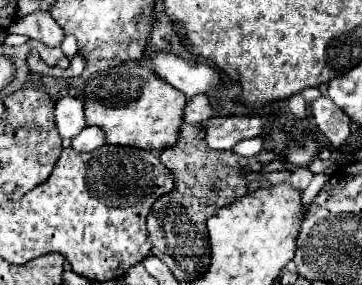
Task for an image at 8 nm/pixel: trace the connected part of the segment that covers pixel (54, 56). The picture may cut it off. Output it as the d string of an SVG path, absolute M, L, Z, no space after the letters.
M29 40L29 42L31 42L31 48L37 48L37 50L39 50L41 58L43 58L43 62L45 62L47 66L57 66L57 62L65 56L61 48L47 48L47 46L43 46L43 44L37 44L37 40Z

